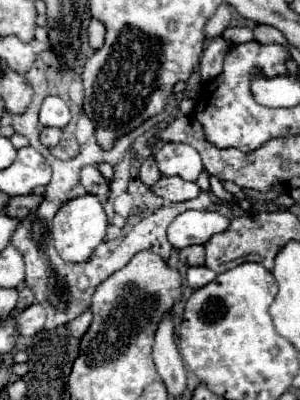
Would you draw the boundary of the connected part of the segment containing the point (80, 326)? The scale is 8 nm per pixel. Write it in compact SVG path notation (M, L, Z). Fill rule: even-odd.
M85 311L83 315L79 315L77 319L73 319L73 321L69 323L69 329L71 329L71 333L73 333L77 339L81 339L81 337L87 333L89 325L91 325L91 311Z

